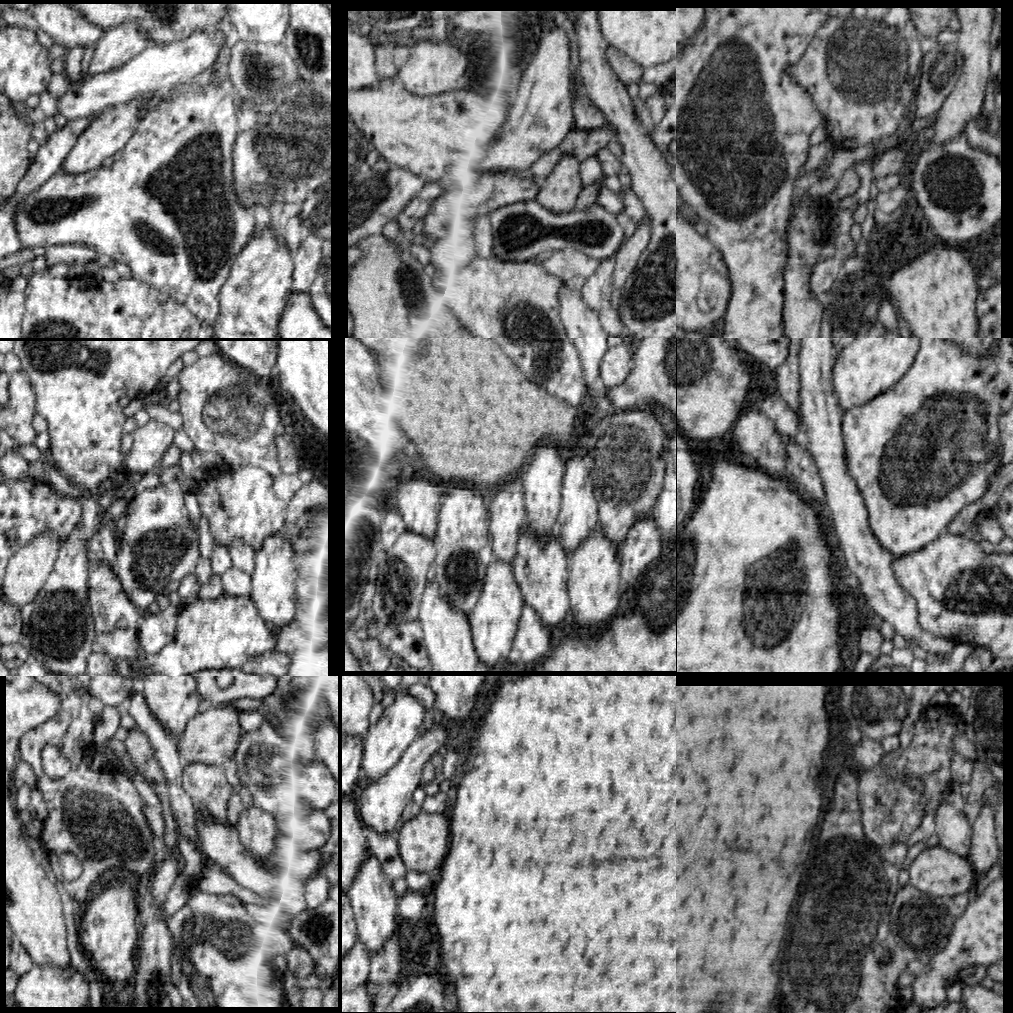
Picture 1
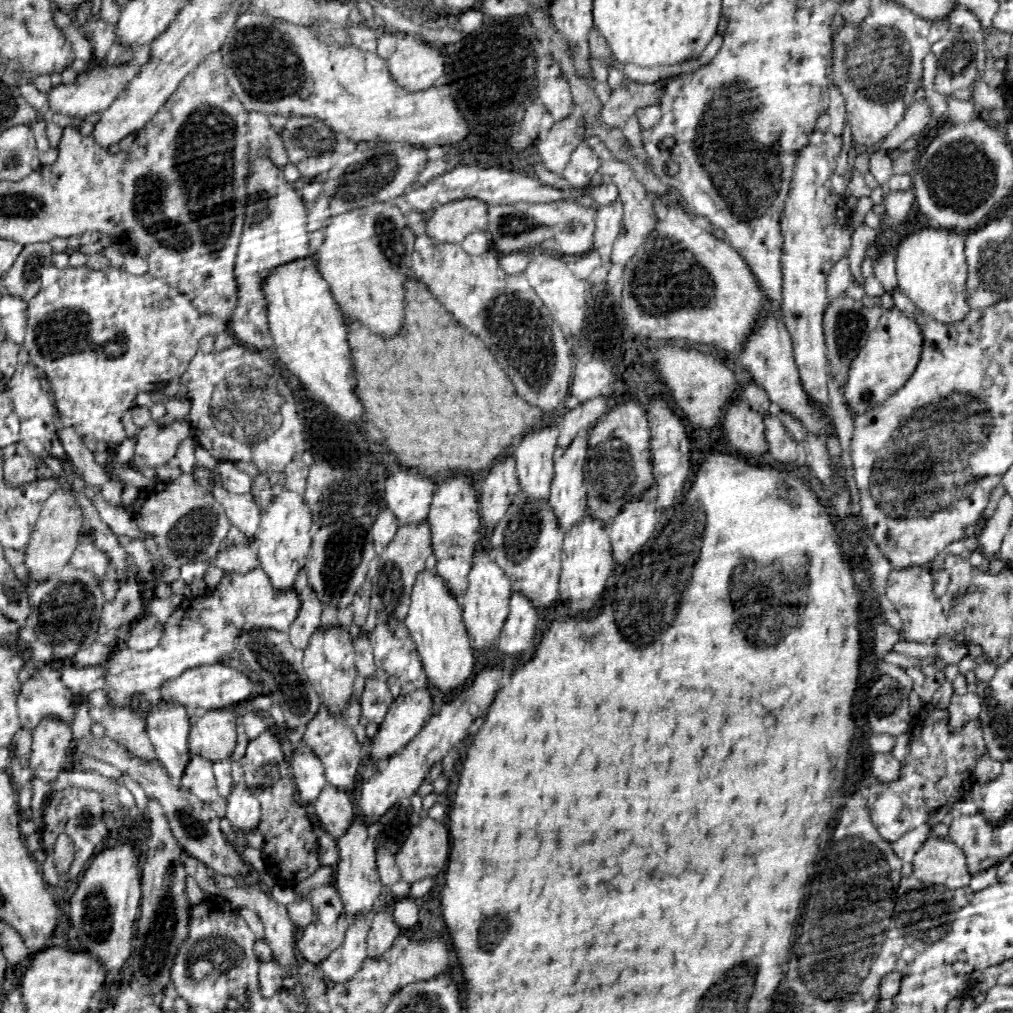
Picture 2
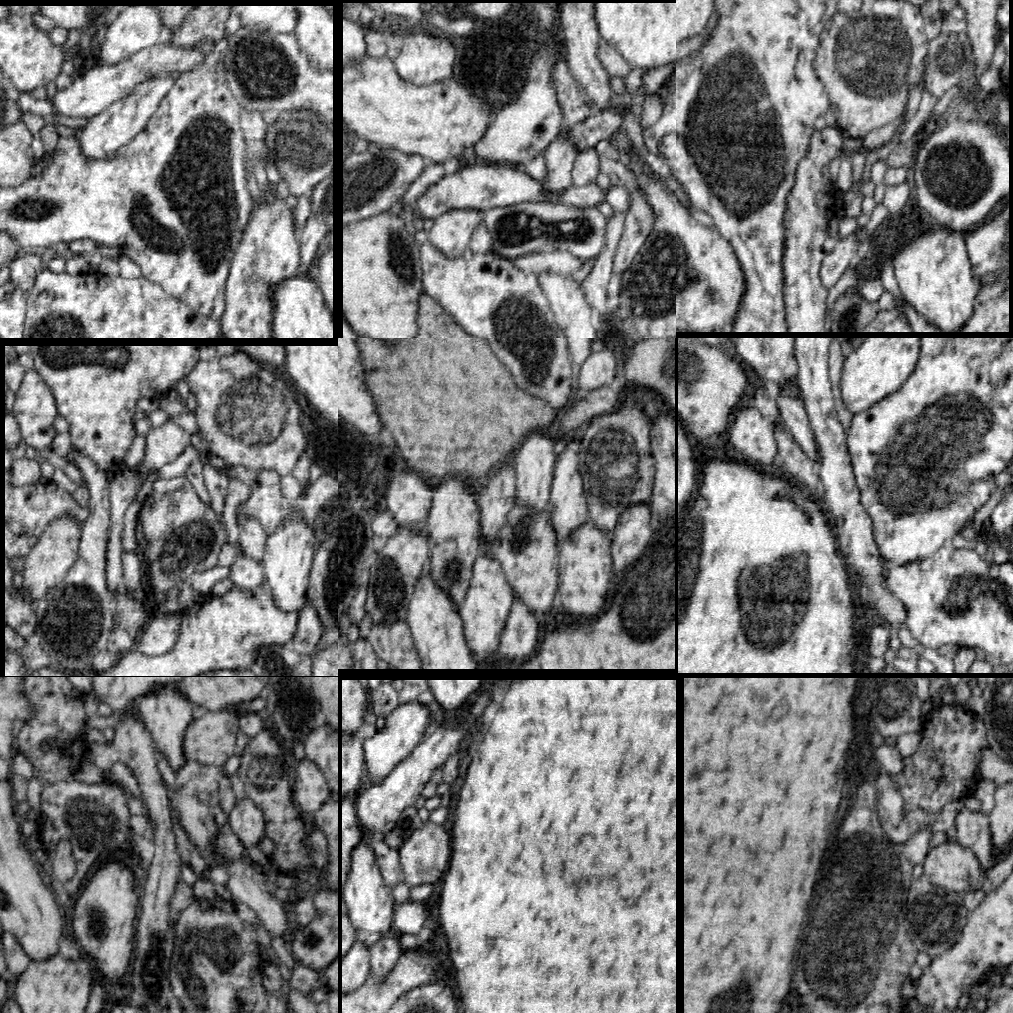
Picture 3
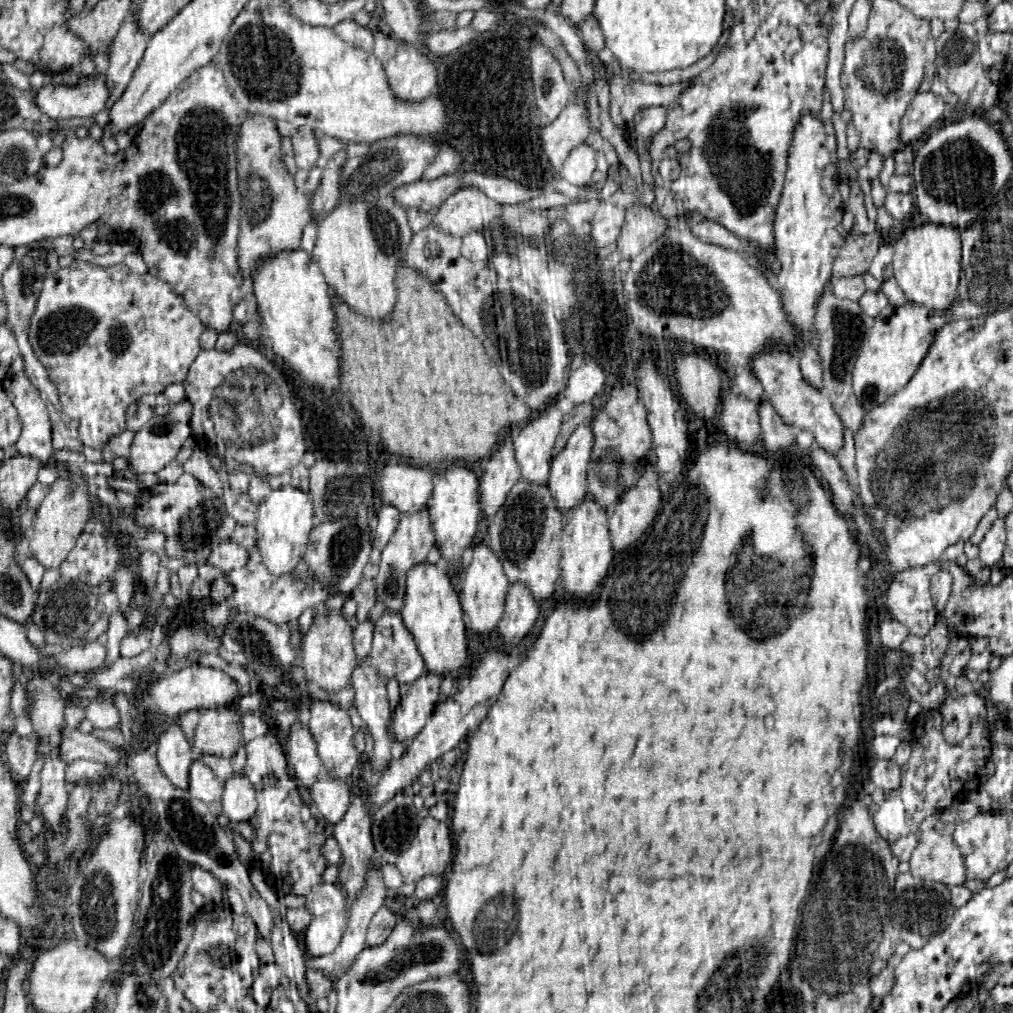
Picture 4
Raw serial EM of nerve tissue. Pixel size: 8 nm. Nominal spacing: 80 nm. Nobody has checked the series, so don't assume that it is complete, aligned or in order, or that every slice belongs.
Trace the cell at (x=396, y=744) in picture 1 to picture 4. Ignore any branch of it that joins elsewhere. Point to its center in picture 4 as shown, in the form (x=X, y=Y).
(x=414, y=710)

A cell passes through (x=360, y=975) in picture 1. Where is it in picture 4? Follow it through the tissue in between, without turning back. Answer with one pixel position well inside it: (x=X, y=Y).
(x=362, y=911)

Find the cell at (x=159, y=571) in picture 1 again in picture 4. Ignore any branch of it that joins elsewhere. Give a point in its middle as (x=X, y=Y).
(x=196, y=520)

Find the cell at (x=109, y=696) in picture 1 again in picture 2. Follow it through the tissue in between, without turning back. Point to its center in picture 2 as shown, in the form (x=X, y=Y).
(x=204, y=631)

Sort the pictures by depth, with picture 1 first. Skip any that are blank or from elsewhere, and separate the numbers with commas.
1, 3, 2, 4

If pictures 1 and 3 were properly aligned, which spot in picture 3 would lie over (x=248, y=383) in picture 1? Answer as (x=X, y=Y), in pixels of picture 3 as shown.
(x=264, y=382)

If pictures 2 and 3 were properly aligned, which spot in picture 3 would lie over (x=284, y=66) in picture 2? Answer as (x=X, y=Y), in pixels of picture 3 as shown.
(x=279, y=71)

